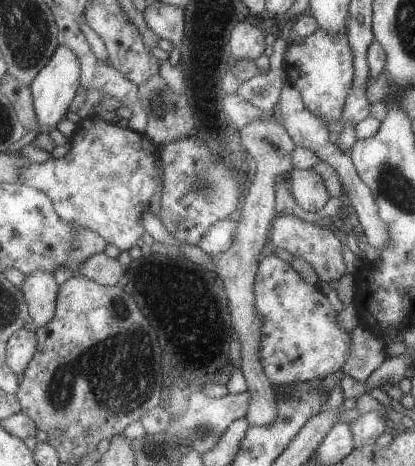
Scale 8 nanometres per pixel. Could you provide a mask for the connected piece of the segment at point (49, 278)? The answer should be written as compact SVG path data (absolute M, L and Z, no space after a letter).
M37 271L25 277L24 294L30 309L32 323L38 328L51 323L58 308L60 285L53 272Z

